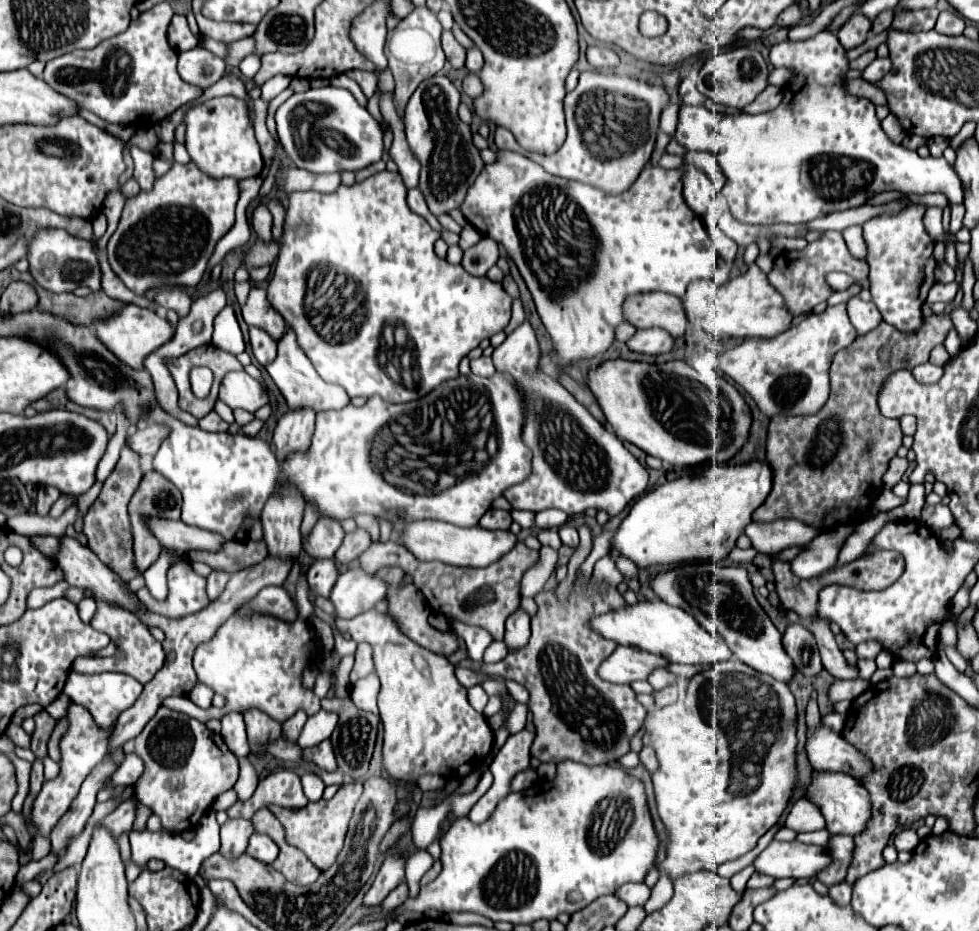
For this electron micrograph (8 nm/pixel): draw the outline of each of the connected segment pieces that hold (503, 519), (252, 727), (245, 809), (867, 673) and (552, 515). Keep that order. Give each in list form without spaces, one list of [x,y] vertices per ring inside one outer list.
[[[493,508],[489,510],[481,520],[479,520],[479,526],[481,528],[487,528],[487,530],[509,530],[513,518],[507,510],[499,510],[499,508]]]
[[[249,708],[249,710],[245,710],[243,716],[245,716],[249,744],[275,740],[281,736],[281,722],[273,720],[269,714],[265,714],[257,708]]]
[[[279,770],[263,778],[255,794],[245,802],[235,802],[227,814],[229,818],[251,818],[259,808],[269,804],[283,808],[303,808],[309,800],[303,794],[301,780],[291,770]]]
[[[864,659],[857,662],[859,669],[859,676],[864,680],[870,680],[874,672],[877,670],[877,666],[874,660]]]
[[[543,510],[535,514],[535,525],[540,529],[559,528],[567,522],[567,514],[563,510]]]

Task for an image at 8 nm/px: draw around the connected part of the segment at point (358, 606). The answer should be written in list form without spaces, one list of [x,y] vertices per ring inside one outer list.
[[[349,568],[337,578],[329,600],[335,606],[335,618],[355,618],[381,602],[385,592],[387,584],[381,578],[361,568]]]

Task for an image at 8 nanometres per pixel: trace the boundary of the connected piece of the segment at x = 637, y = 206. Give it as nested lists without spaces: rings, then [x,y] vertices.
[[[499,150],[497,152],[499,160],[495,164],[489,164],[483,168],[481,176],[477,176],[473,188],[467,192],[465,196],[465,202],[461,204],[461,212],[463,216],[469,220],[469,224],[473,224],[483,236],[489,236],[497,242],[501,242],[507,250],[507,254],[515,260],[533,300],[535,300],[535,306],[537,306],[537,312],[539,312],[539,318],[549,334],[549,340],[551,340],[551,350],[549,352],[541,352],[541,358],[539,358],[539,372],[545,372],[547,376],[551,376],[553,380],[561,380],[561,374],[563,374],[563,368],[579,362],[579,360],[589,360],[589,358],[597,358],[599,354],[607,352],[613,342],[615,342],[615,328],[625,322],[625,316],[623,316],[623,304],[629,296],[635,296],[635,294],[641,294],[641,292],[675,292],[675,296],[683,298],[685,296],[685,290],[691,282],[695,280],[713,280],[717,270],[719,270],[719,264],[717,264],[717,254],[713,250],[713,244],[703,228],[703,222],[691,212],[691,208],[687,208],[685,200],[683,200],[683,194],[681,194],[681,188],[679,188],[679,168],[677,170],[665,170],[665,168],[659,168],[659,166],[649,166],[649,168],[643,168],[643,172],[639,174],[639,178],[633,182],[633,186],[617,196],[613,194],[607,194],[591,184],[583,184],[583,182],[571,182],[571,180],[565,180],[565,178],[559,178],[559,176],[553,176],[549,172],[545,172],[539,164],[535,164],[533,160],[529,160],[527,156],[523,154],[517,154],[517,152],[507,152],[507,150]]]

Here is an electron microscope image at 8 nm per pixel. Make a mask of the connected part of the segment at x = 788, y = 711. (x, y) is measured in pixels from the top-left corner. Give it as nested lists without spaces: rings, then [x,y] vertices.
[[[745,664],[739,666],[739,672],[717,672],[713,668],[707,668],[707,670],[699,672],[697,676],[693,676],[689,680],[689,688],[687,688],[687,694],[685,694],[683,700],[651,712],[645,718],[643,728],[651,736],[651,746],[655,748],[657,760],[659,760],[659,770],[653,774],[653,788],[655,788],[659,818],[665,824],[667,834],[669,834],[667,856],[659,864],[659,870],[665,870],[671,880],[675,876],[683,874],[683,872],[717,870],[717,866],[721,866],[723,862],[737,860],[739,856],[753,850],[757,846],[757,840],[771,826],[775,826],[779,822],[779,818],[785,812],[789,800],[793,798],[793,790],[797,786],[797,764],[795,764],[795,756],[797,756],[797,734],[795,734],[795,730],[797,730],[797,708],[795,708],[795,698],[793,698],[787,684],[777,682],[767,674],[761,674],[761,672],[757,672],[757,670],[753,670]]]

